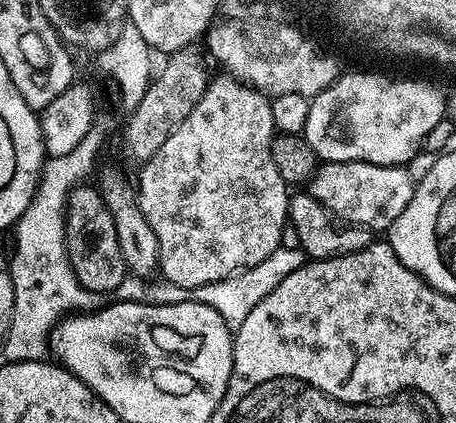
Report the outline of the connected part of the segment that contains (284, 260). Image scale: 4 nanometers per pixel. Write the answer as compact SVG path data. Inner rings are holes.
M280 246L274 249L271 257L259 261L259 265L244 268L237 274L231 275L223 281L215 281L211 285L180 287L168 281L157 283L158 281L127 277L117 287L115 295L118 300L131 303L154 303L155 305L198 303L199 305L209 305L211 309L215 309L215 313L219 313L219 317L223 317L223 321L230 331L235 333L239 329L239 325L243 325L247 313L251 313L251 309L255 309L255 305L259 305L259 301L263 301L263 297L267 297L267 293L271 293L271 289L275 289L275 285L280 285L290 273L295 273L295 269L299 269L306 261L307 256L300 247L287 249Z

